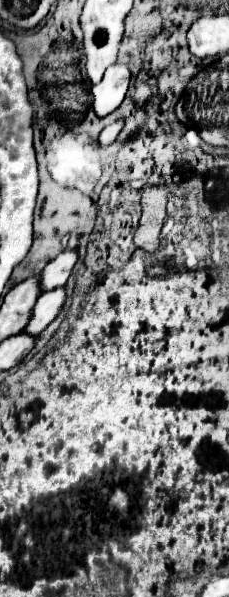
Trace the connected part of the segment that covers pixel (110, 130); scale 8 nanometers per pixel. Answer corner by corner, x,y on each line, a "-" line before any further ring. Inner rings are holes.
120,121
104,127
102,133
100,133
100,137
98,137
98,145
100,145
100,147
108,147
110,143
114,143
114,139
116,139
118,133
120,133
120,129
122,129
122,123
120,123

